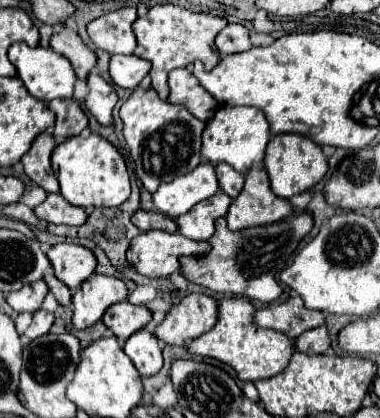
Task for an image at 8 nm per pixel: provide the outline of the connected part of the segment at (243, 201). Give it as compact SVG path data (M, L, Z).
M251 170L245 178L245 186L241 194L233 200L227 224L229 230L243 230L255 226L267 226L271 222L279 222L283 218L291 218L293 208L289 200L283 200L273 194L269 188L269 176L265 170Z

